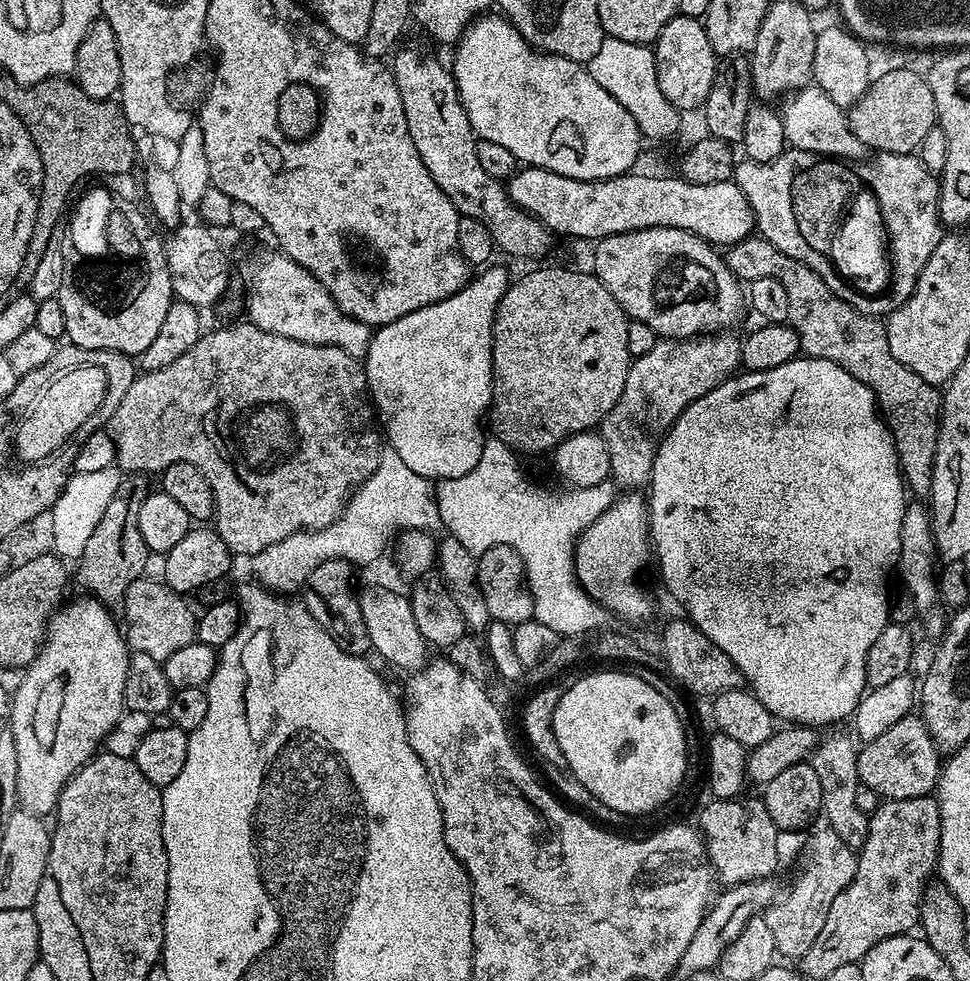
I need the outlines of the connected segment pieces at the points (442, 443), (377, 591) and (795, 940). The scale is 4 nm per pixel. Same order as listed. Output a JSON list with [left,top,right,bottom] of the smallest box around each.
[[363,264,510,480],[356,584,430,674],[762,828,857,958]]

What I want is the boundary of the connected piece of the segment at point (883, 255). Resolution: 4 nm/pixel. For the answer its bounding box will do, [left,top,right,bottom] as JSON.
[829,188,892,296]

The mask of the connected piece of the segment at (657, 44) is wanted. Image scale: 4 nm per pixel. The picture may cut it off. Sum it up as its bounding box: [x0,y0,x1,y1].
[654,16,718,114]

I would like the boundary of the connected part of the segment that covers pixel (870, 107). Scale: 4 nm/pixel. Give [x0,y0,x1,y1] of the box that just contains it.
[846,68,937,154]

